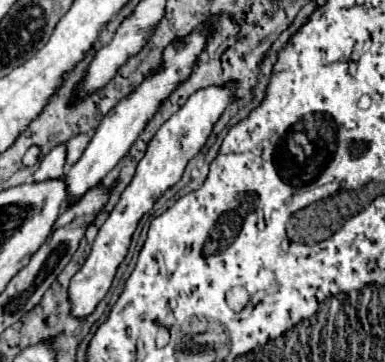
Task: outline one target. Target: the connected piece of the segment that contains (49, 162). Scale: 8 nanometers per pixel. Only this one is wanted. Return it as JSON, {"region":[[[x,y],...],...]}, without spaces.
{"region":[[[60,143],[48,155],[44,155],[44,159],[38,165],[38,171],[34,173],[34,179],[44,181],[64,175],[64,163],[66,163],[66,143]]]}

